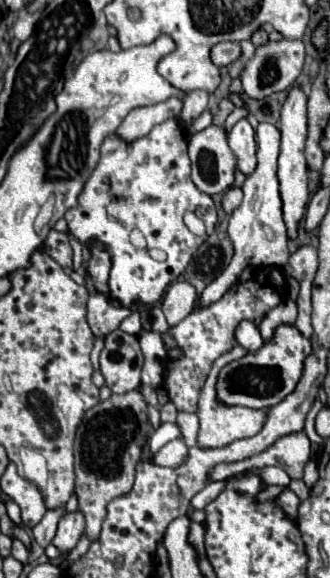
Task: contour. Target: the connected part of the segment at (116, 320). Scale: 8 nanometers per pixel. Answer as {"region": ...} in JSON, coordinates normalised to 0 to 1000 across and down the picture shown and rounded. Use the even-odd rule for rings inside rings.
{"region":[[[279,502],[273,519],[267,519],[267,561],[273,561],[273,571],[285,574],[291,585],[321,585],[321,578],[352,571],[364,564],[364,557],[400,536],[412,536],[412,529],[400,529],[400,533],[352,533],[352,529],[339,529],[327,522],[327,516],[309,505]]]}

